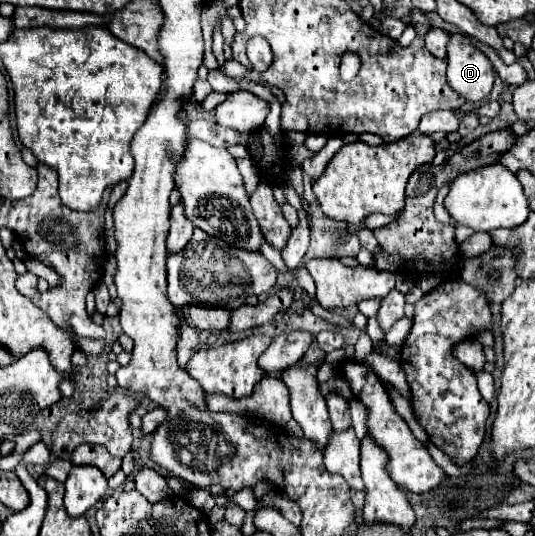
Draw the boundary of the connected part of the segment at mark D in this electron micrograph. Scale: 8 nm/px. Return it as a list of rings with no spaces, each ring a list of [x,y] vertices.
[[[460,33],[450,35],[448,45],[448,83],[468,101],[484,101],[494,85],[496,73],[490,59],[474,49]]]

